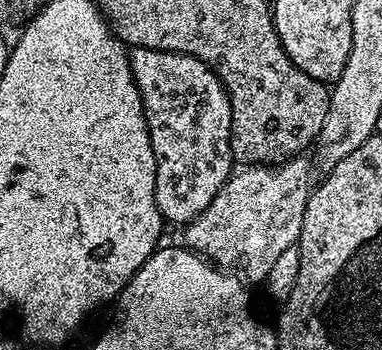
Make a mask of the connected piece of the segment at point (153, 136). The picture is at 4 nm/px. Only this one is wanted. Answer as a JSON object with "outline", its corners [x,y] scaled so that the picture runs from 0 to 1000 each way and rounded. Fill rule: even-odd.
{"outline":[[[356,137],[340,149],[340,197],[366,257],[398,440],[408,451],[408,589],[437,643],[492,643],[534,600],[545,600],[545,577],[565,566],[565,554],[602,511],[618,469],[602,414],[602,283],[568,211],[545,186],[476,149]]]}

